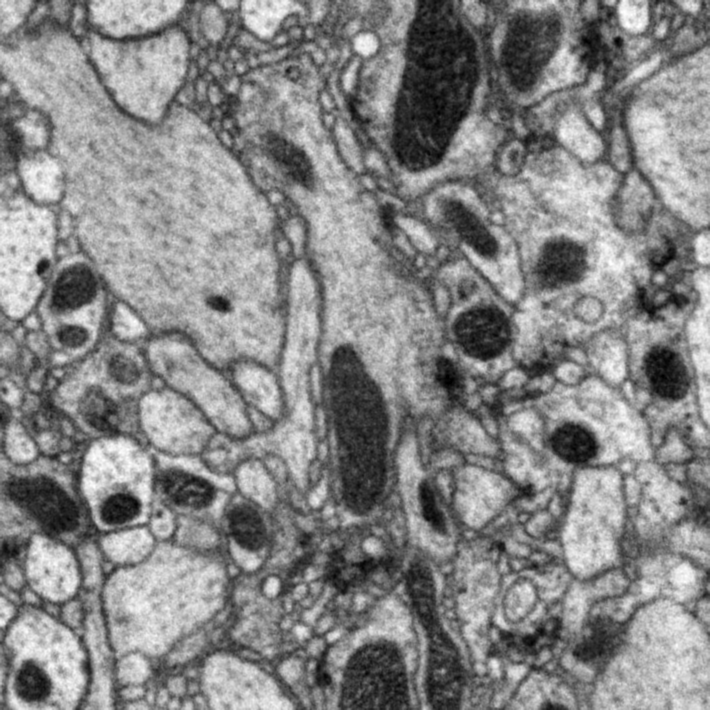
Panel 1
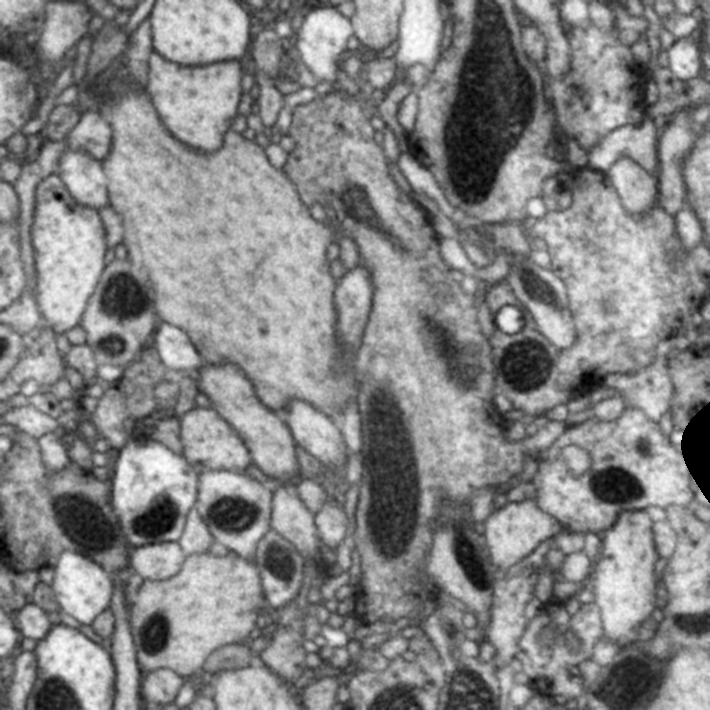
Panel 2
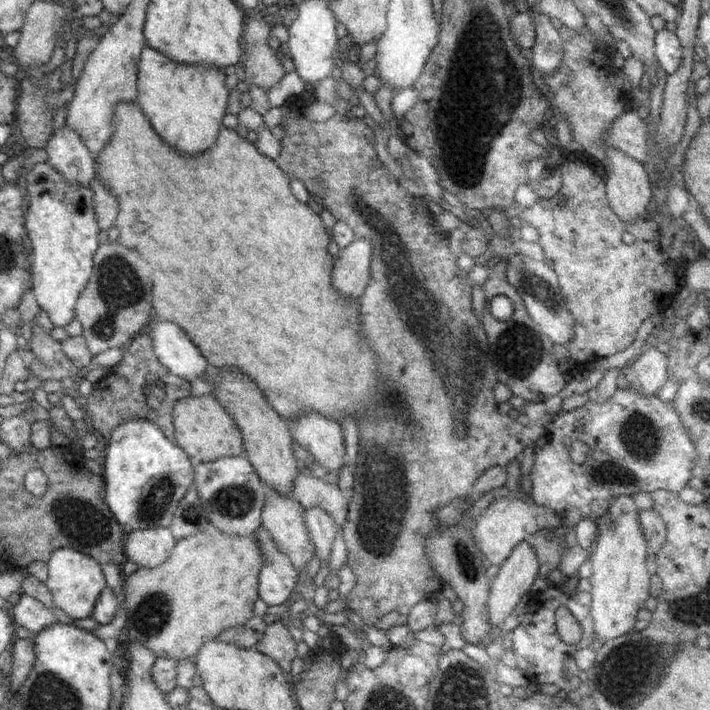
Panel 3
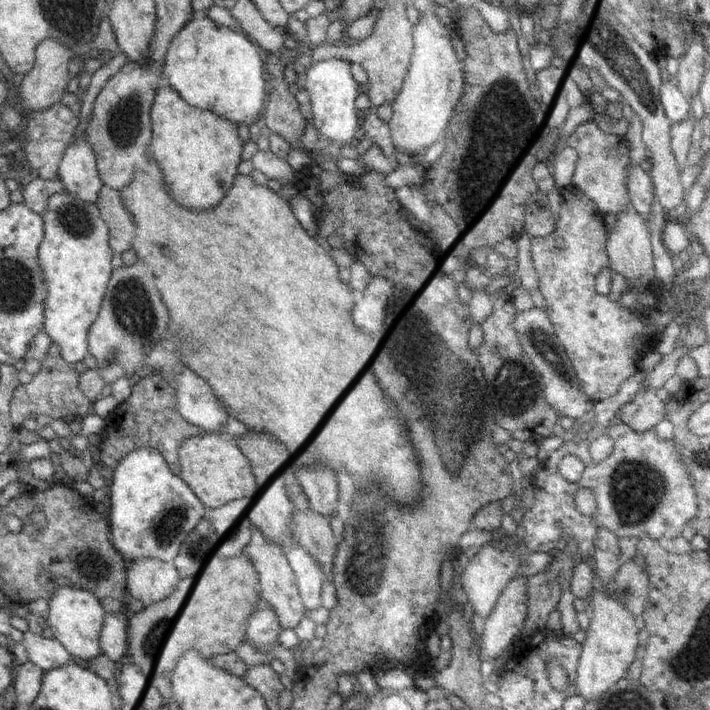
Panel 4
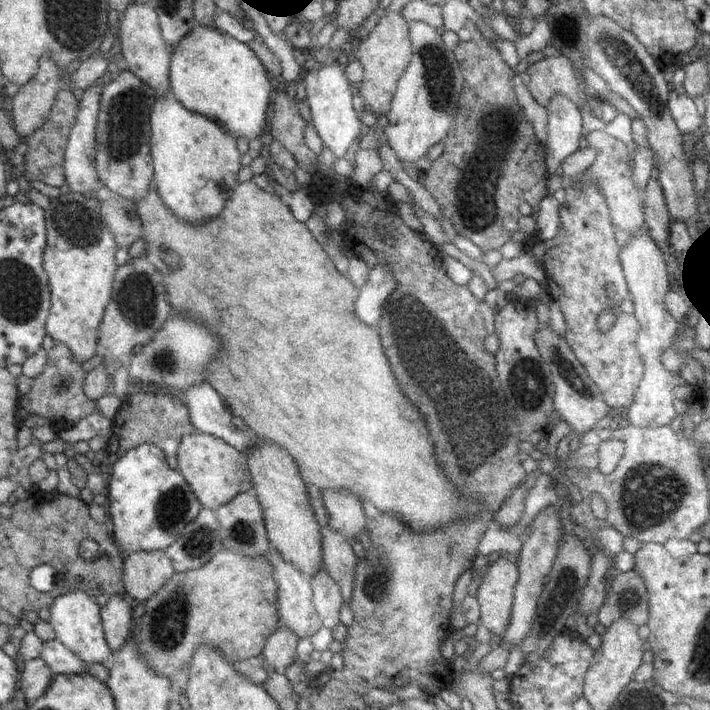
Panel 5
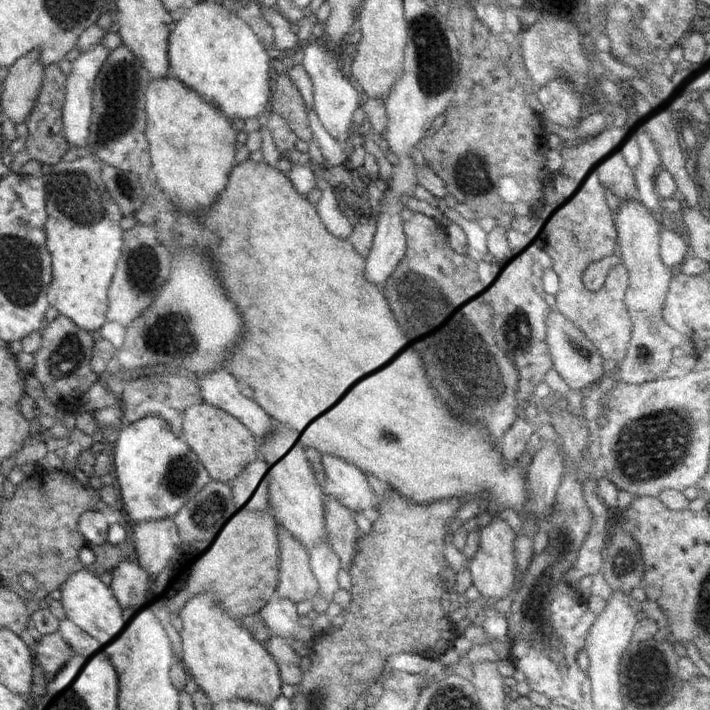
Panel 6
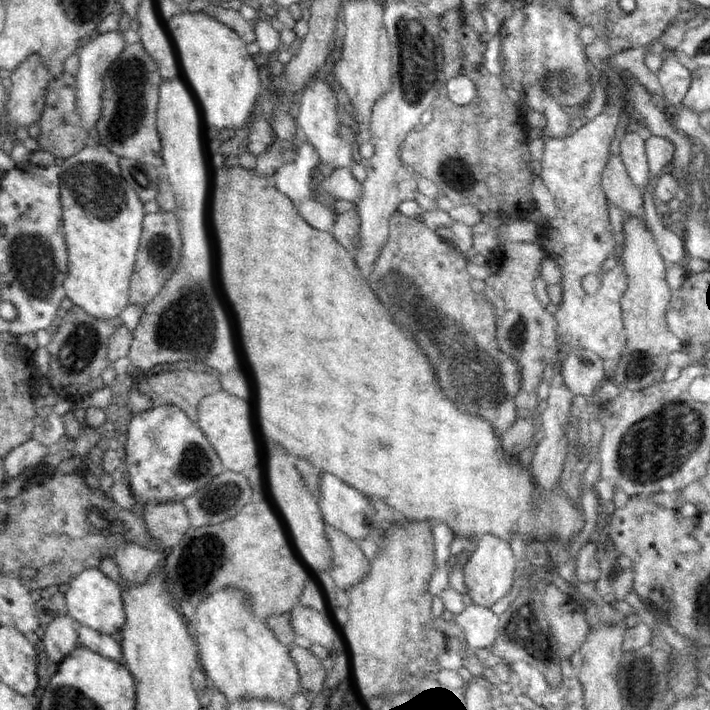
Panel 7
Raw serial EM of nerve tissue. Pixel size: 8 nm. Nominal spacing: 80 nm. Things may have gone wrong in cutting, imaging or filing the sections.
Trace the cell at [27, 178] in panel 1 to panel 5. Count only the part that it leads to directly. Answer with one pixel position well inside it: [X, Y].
[79, 155]

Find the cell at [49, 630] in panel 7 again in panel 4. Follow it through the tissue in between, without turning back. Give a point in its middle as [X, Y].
[28, 684]

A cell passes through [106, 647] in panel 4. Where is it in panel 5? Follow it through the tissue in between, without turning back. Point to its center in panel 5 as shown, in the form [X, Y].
[117, 613]

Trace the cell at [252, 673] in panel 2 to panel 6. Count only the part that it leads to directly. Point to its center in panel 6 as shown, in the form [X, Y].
[229, 665]

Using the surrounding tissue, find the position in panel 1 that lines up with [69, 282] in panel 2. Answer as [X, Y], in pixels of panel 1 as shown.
[25, 268]

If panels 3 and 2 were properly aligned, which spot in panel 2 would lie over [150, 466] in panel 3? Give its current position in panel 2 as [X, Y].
[158, 475]

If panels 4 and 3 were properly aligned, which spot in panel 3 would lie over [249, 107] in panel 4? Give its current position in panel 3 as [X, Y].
[232, 67]

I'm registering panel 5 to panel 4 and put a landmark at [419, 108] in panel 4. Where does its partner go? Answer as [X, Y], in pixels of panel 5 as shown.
[414, 105]

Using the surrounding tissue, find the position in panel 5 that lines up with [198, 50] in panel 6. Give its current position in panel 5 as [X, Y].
[203, 79]

